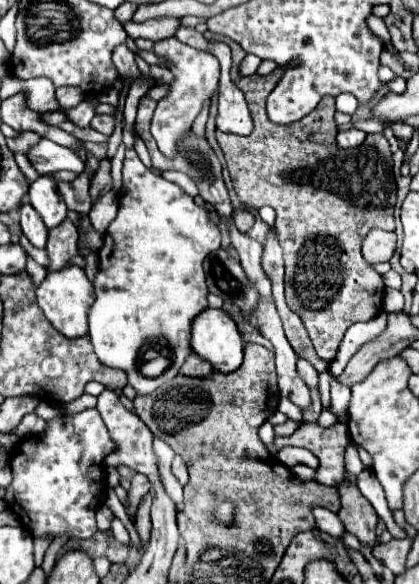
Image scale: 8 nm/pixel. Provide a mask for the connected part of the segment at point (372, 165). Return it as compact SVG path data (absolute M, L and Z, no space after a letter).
M205 32L205 38L231 46L231 78L247 94L255 124L249 136L215 130L233 188L247 208L271 206L277 212L275 234L285 254L287 306L303 320L319 358L331 362L345 330L355 322L371 320L383 306L385 284L371 264L391 260L397 242L395 232L391 232L395 230L393 206L397 188L389 142L383 134L367 134L365 142L357 148L337 148L337 124L333 120L335 100L323 100L309 116L293 124L279 126L267 122L265 100L285 70L277 68L267 76L241 76L239 66L245 52L231 38L213 32Z

